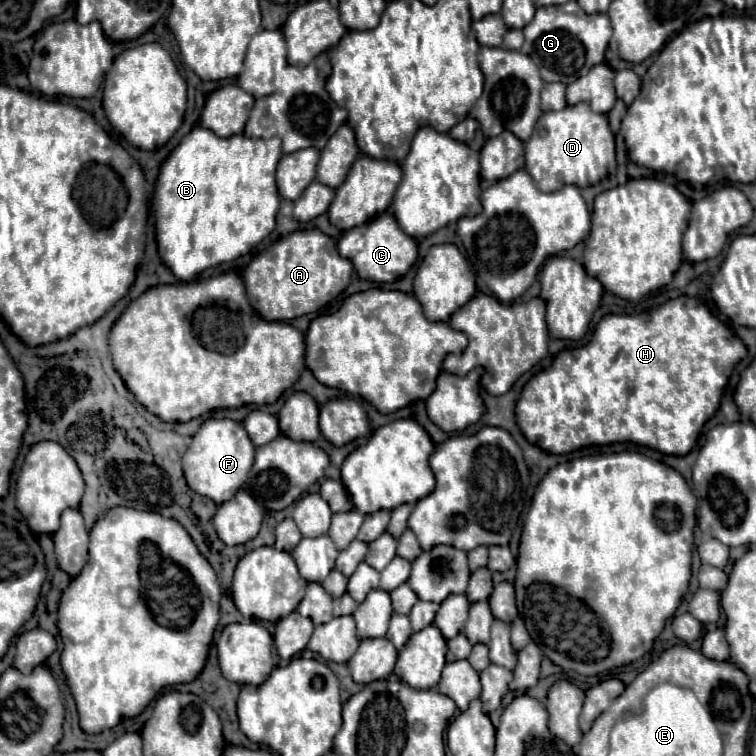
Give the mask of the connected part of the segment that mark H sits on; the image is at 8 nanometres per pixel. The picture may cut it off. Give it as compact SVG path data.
M681 295L677 299L667 301L665 305L657 307L655 311L641 313L641 315L607 315L597 323L595 337L591 343L587 343L585 347L573 349L573 351L561 351L555 357L551 367L539 372L539 375L535 375L531 381L527 381L527 385L523 387L521 397L517 401L517 409L515 409L517 425L521 427L521 431L529 443L537 445L539 449L543 449L547 453L555 453L555 455L565 455L565 453L577 451L581 447L587 447L587 445L607 445L607 443L625 443L625 441L645 445L649 449L657 449L665 455L687 455L695 447L705 421L709 417L713 417L715 411L719 409L723 389L728 384L733 371L733 363L739 363L745 355L747 355L747 349L741 343L741 339L729 327L725 327L715 315L711 315L711 311L697 297Z

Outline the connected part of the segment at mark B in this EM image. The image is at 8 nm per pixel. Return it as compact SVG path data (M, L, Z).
M267 107L261 125L265 129L263 135L233 135L227 139L217 137L205 127L195 127L181 139L179 147L161 165L152 201L156 239L163 263L179 281L193 281L201 271L209 267L217 267L221 263L229 263L241 255L247 255L275 229L275 215L281 201L275 185L275 169L279 159L288 153L283 153L283 141L279 135L271 135L267 131L271 127L271 115Z

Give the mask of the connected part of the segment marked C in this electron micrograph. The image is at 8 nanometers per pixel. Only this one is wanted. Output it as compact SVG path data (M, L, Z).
M385 211L361 227L353 227L339 239L339 253L347 257L361 279L375 283L393 283L401 279L417 261L417 241L401 231L393 213Z

